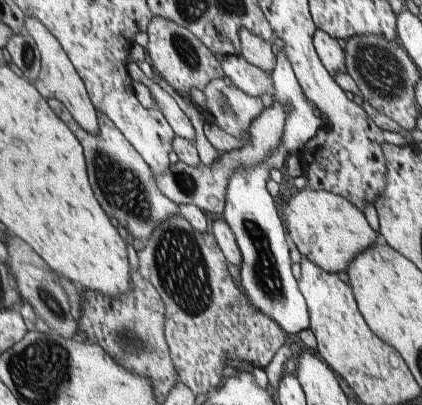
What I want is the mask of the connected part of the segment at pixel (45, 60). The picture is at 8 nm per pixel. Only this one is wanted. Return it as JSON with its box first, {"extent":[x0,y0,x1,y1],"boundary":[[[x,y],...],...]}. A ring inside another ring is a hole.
{"extent":[25,16,99,134],"boundary":[[[25,16],[25,28],[29,35],[35,40],[40,51],[41,71],[38,78],[32,84],[44,96],[58,99],[76,119],[76,122],[86,131],[96,134],[99,131],[99,120],[97,119],[97,110],[94,108],[86,87],[78,71],[74,68],[72,61],[68,58],[66,51],[62,48],[61,42],[45,28],[44,23],[36,17]]]}

